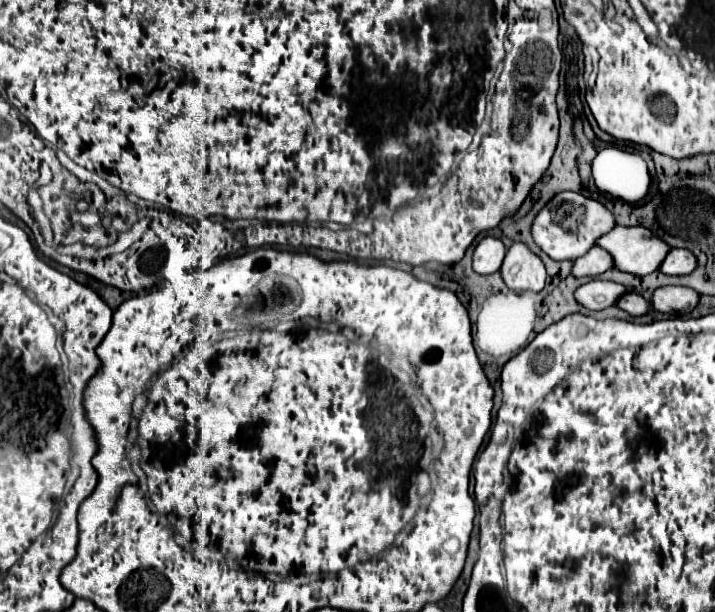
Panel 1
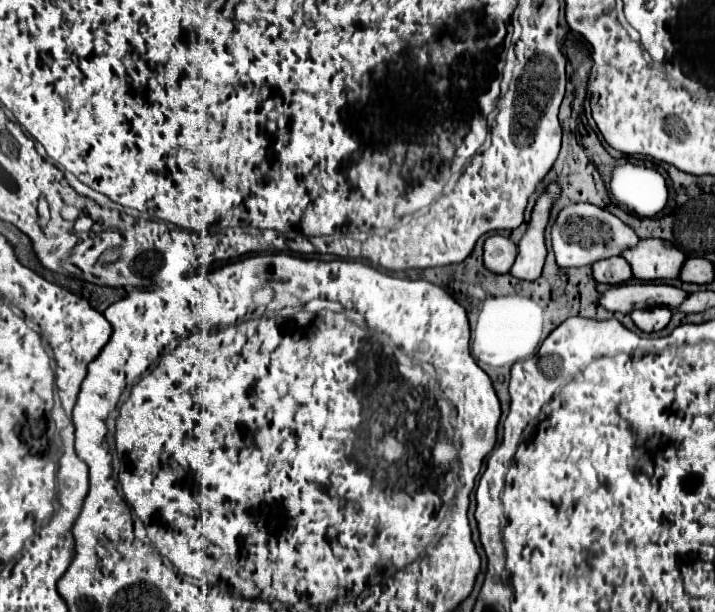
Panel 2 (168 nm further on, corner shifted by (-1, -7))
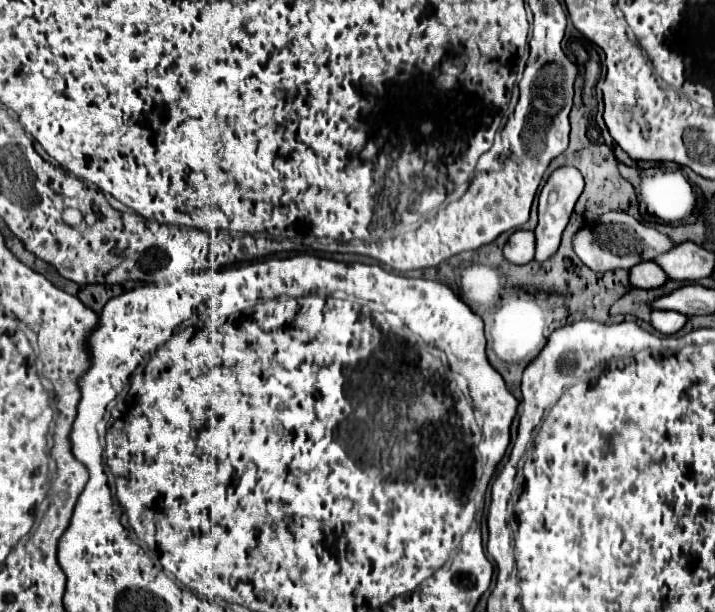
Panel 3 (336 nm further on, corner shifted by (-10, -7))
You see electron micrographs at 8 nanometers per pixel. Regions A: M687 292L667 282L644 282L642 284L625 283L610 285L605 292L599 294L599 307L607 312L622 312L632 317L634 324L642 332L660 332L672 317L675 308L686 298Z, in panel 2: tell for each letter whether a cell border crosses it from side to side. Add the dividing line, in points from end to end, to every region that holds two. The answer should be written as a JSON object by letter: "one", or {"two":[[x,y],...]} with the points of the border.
{"A":{"two":[[672,311],[665,305],[658,305],[635,308],[629,314]]}}

